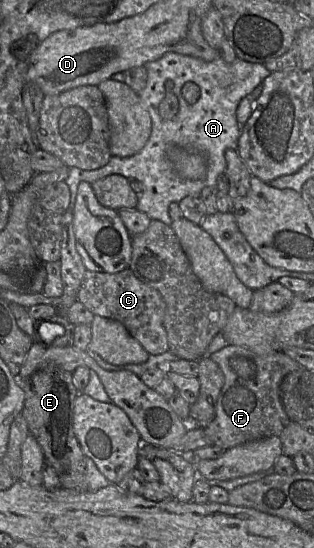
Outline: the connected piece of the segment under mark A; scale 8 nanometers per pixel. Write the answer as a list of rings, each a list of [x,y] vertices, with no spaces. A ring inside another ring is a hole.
[[[168,52],[160,59],[147,62],[143,66],[147,69],[148,79],[145,88],[138,94],[151,118],[151,134],[147,143],[132,156],[112,156],[105,166],[98,169],[82,170],[70,167],[69,175],[64,182],[69,186],[70,203],[74,211],[78,185],[82,181],[92,184],[111,174],[138,180],[143,184],[144,189],[136,208],[146,213],[151,219],[170,226],[172,223],[168,209],[170,203],[179,203],[186,196],[200,197],[203,188],[217,187],[218,176],[224,174],[226,170],[225,151],[238,148],[242,127],[237,121],[236,114],[239,102],[251,94],[271,73],[263,64],[246,62],[238,57],[232,63],[226,63],[221,58],[207,62],[176,52]],[[167,80],[173,82],[172,92],[179,102],[179,111],[170,120],[164,120],[158,111],[159,104],[166,95],[165,82]],[[187,82],[195,83],[200,89],[199,99],[194,104],[189,104],[181,93],[182,87]],[[173,146],[200,153],[206,158],[207,172],[204,179],[183,179],[176,173],[168,158],[168,151]]]

